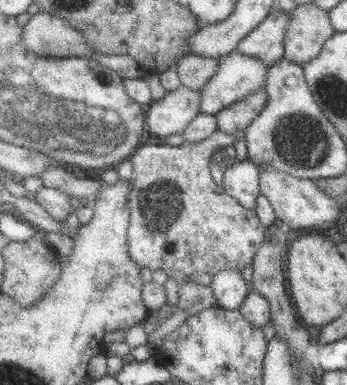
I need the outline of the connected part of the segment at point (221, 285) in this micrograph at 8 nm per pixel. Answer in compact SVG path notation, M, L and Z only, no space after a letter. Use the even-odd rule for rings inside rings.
M225 269L212 279L213 293L219 307L224 310L239 309L252 291L239 270Z

